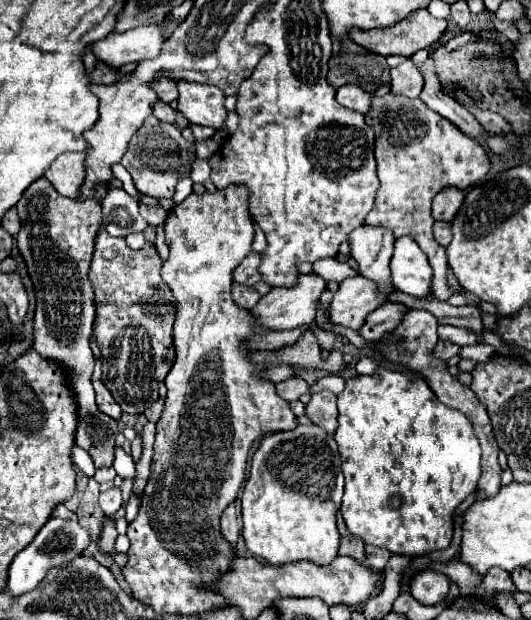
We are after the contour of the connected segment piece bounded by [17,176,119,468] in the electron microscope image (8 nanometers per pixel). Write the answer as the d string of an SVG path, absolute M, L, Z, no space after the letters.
M41 176L35 180L17 202L21 230L17 234L17 248L27 264L27 272L33 280L37 308L33 322L33 348L47 360L55 360L69 370L69 382L73 386L79 404L77 446L87 450L95 468L107 468L113 464L115 436L119 434L117 422L105 416L95 404L95 392L91 386L93 353L89 336L95 320L95 296L91 292L89 266L95 250L95 238L101 230L101 206L97 200L75 202L61 196L51 182Z

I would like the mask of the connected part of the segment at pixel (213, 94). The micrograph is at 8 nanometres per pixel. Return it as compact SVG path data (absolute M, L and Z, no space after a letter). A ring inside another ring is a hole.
M177 82L177 90L177 108L191 124L211 126L215 130L223 126L227 116L227 110L223 106L225 96L217 86Z

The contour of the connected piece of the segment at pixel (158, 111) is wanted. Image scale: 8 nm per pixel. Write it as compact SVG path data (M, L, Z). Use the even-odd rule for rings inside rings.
M155 102L153 104L153 116L159 118L159 120L163 120L163 122L175 124L175 114L177 112L169 104L165 104L165 102Z

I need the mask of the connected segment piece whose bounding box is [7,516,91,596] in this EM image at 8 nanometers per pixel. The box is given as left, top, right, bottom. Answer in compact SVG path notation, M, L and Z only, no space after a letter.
M49 518L45 522L45 526L37 532L37 536L33 538L33 542L21 550L15 560L9 566L9 578L7 578L7 588L11 590L13 596L31 592L39 586L39 582L47 576L47 572L51 568L59 568L63 564L69 564L71 560L75 560L75 556L81 556L87 546L91 544L91 536L89 532L75 520L63 520L63 518Z

